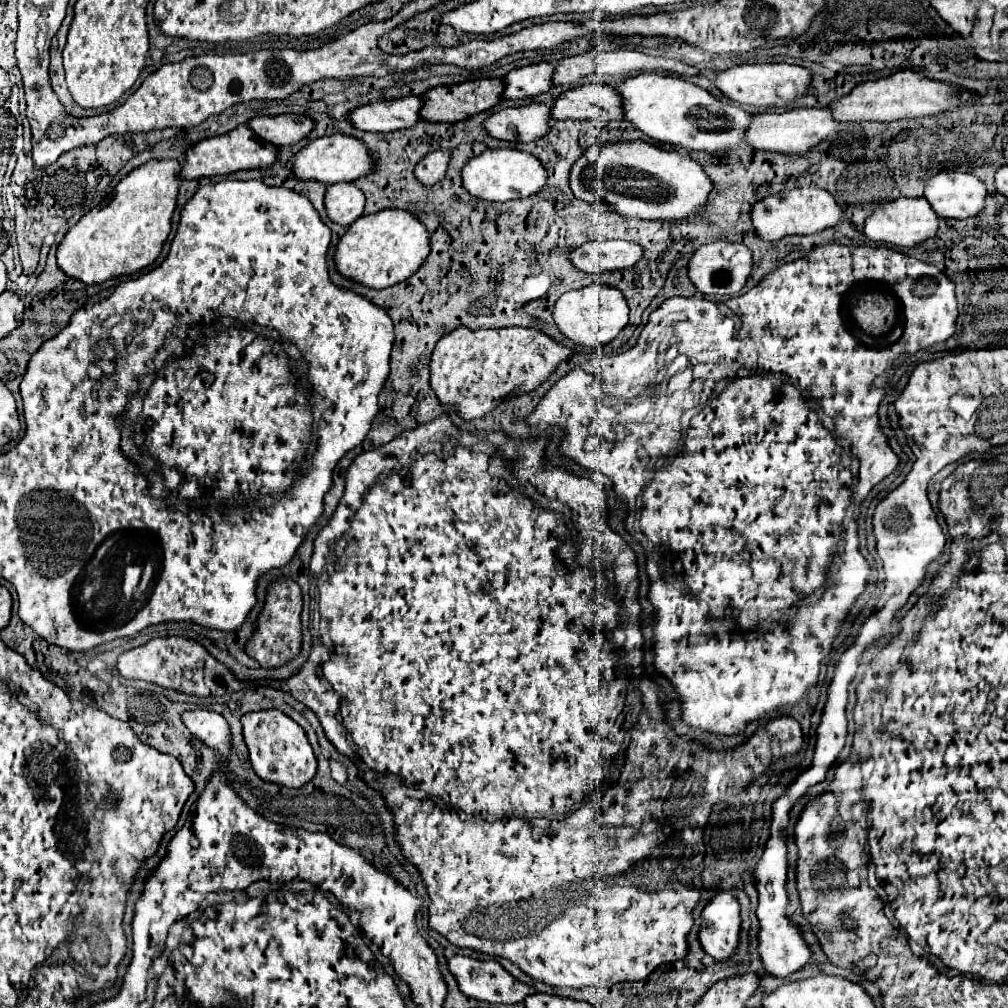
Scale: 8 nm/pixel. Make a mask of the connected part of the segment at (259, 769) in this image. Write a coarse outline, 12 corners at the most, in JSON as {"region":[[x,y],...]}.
{"region":[[281,710],[241,722],[257,776],[301,788],[317,774],[305,730]]}

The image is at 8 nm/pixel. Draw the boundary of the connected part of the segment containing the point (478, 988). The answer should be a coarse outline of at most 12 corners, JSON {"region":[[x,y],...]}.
{"region":[[455,956],[449,970],[463,994],[519,1004],[537,990],[495,960]]}

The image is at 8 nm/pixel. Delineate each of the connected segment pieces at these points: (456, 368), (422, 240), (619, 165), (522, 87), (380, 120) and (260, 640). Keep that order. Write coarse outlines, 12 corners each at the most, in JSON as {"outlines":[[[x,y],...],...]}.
{"outlines":[[[535,328],[445,334],[431,388],[471,422],[571,350]],[[407,210],[361,216],[337,270],[369,288],[413,276],[431,234]],[[643,140],[593,144],[579,200],[679,222],[705,208],[699,162]],[[541,62],[511,70],[505,98],[527,98],[553,88],[555,66]],[[419,96],[373,102],[351,112],[359,130],[395,132],[421,122]],[[277,580],[245,652],[277,668],[301,652],[301,590]]]}

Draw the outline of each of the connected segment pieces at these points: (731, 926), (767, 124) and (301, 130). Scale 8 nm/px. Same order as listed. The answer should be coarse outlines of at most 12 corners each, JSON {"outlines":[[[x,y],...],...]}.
{"outlines":[[[719,892],[703,910],[699,942],[713,960],[739,948],[741,906]],[[827,108],[757,114],[747,142],[803,156],[837,132]],[[303,114],[257,116],[251,130],[275,146],[309,136],[315,122]]]}

